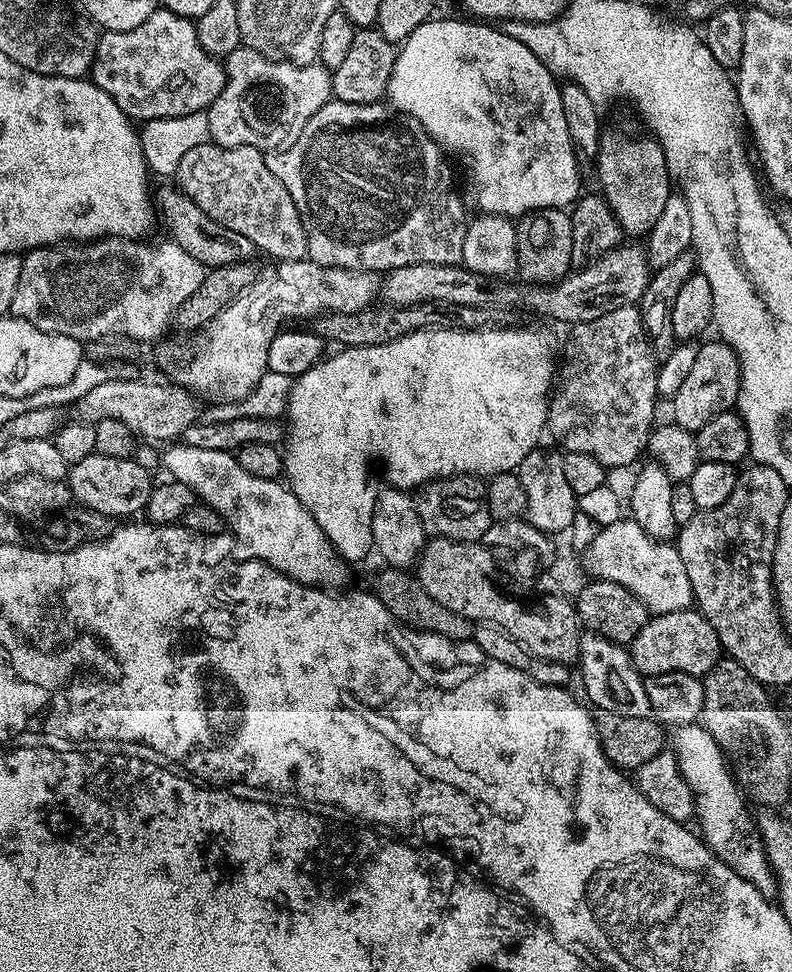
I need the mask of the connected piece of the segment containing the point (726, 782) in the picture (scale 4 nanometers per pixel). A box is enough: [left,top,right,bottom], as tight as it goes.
[670,722,776,898]

